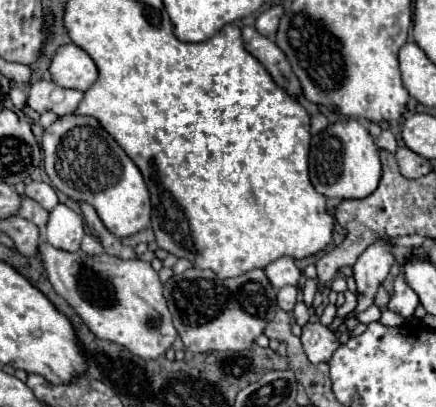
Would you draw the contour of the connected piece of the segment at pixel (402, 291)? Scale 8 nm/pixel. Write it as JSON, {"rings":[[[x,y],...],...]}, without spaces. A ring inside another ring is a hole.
{"rings":[[[400,273],[394,281],[394,295],[388,303],[388,309],[402,317],[412,317],[416,307],[418,307],[418,295],[410,289],[410,285],[406,285],[406,279]]]}

